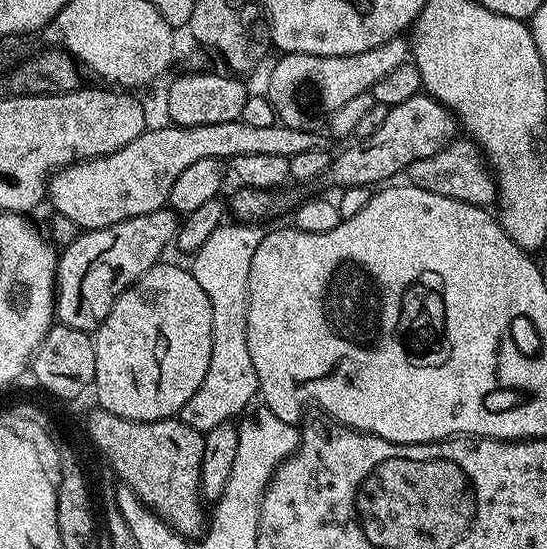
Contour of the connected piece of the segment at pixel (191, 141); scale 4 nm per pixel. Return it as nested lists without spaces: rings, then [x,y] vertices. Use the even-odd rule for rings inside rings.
[[[242,120],[201,126],[166,125],[144,130],[137,140],[109,156],[74,162],[64,170],[56,170],[47,184],[50,209],[65,216],[65,220],[73,220],[80,231],[109,228],[121,220],[164,209],[170,203],[177,176],[181,176],[189,164],[197,164],[197,160],[230,160],[254,155],[292,158],[297,152],[321,150],[325,146],[322,133],[289,128],[278,121],[269,124],[269,128],[245,124]]]

